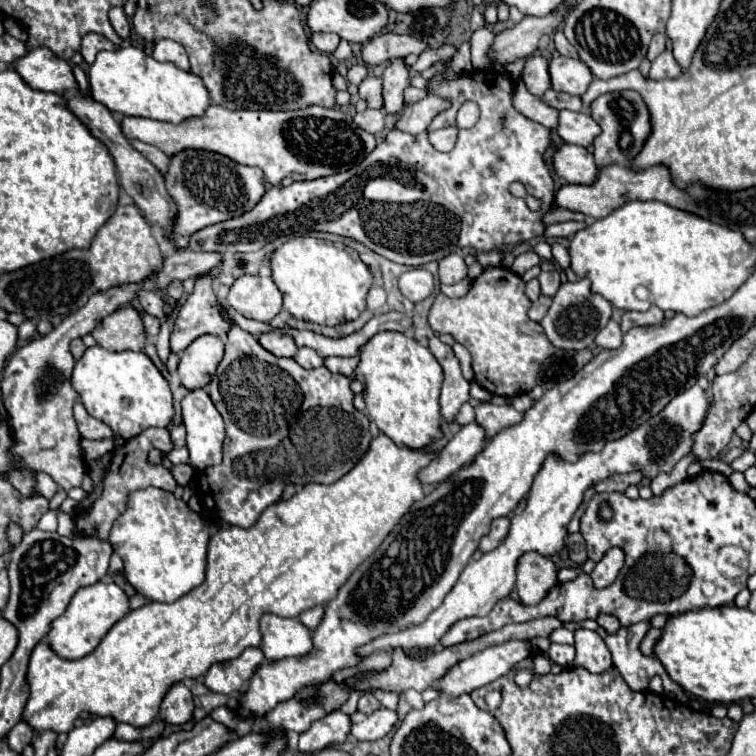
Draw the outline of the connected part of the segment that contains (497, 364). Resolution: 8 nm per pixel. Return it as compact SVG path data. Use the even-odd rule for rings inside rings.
M497 265L485 269L473 281L469 293L459 299L449 299L439 293L429 309L429 325L433 333L449 333L469 349L475 381L483 389L493 395L515 397L535 387L543 361L555 351L541 325L527 317L529 307L531 301L525 297L523 279L511 269Z

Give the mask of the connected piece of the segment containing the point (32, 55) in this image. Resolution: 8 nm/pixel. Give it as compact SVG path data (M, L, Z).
M31 49L25 57L13 63L15 71L27 85L39 91L51 91L63 95L67 89L75 89L77 81L69 61L57 57L51 49Z

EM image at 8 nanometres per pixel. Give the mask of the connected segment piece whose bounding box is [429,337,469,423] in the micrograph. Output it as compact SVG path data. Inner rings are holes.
M429 337L429 349L433 357L439 361L439 365L443 367L445 379L443 379L439 403L441 403L441 417L447 423L451 423L459 413L461 405L469 401L469 383L463 379L459 361L449 345L441 343L437 337Z

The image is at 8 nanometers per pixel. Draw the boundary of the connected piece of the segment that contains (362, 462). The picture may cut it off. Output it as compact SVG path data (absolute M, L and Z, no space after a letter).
M379 433L375 439L371 439L369 443L369 449L367 453L355 463L355 467L343 475L339 481L335 481L333 485L321 485L321 483L309 483L305 485L299 493L295 493L291 499L281 499L277 503L273 503L271 507L267 507L259 521L249 527L249 529L241 529L241 527L223 527L219 529L211 539L209 539L209 549L207 549L207 575L205 575L205 581L191 589L187 595L179 597L177 601L173 603L145 603L143 607L127 613L121 621L117 621L109 633L103 637L103 641L97 645L97 649L77 661L67 661L67 659L61 659L57 653L53 653L49 649L49 645L45 643L39 643L33 653L31 653L31 661L29 661L29 701L25 705L25 711L23 711L23 721L27 721L37 733L39 731L47 731L47 729L53 729L57 733L63 733L63 731L71 731L73 729L73 721L77 719L77 715L81 713L93 713L93 715L101 715L101 717L113 717L115 721L125 721L129 725L135 725L135 727L145 727L149 725L155 715L159 713L159 705L161 705L161 699L163 695L169 691L169 687L173 683L179 683L183 679L193 679L193 677L199 677L199 675L205 675L207 669L213 665L213 663L219 663L219 661L229 661L233 657L239 657L243 653L243 649L247 647L257 647L259 645L259 619L263 613L281 613L283 617L297 617L301 611L309 609L309 607L315 607L315 605L325 605L329 603L333 597L337 597L337 591L341 585L345 585L345 581L351 577L351 573L365 561L369 559L377 549L379 545L383 543L383 539L393 531L393 527L399 523L399 519L409 511L409 507L415 503L415 499L423 499L425 493L423 493L423 485L419 481L419 471L423 467L427 467L433 457L437 457L437 451L433 453L427 453L427 451L419 451L419 449L409 449L409 447L397 447L387 435Z

